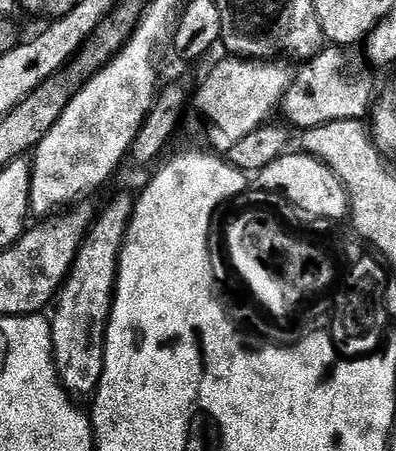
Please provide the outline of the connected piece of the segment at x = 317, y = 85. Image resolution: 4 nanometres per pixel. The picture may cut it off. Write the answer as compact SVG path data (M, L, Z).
M333 44L327 45L317 54L316 57L309 59L302 71L293 75L290 86L285 95L281 97L280 110L286 113L285 121L291 127L305 132L316 128L320 124L328 124L336 120L359 120L365 119L369 115L376 102L376 89L374 90L374 78L370 74L365 74L362 70L350 71L350 62L346 59L347 51Z

